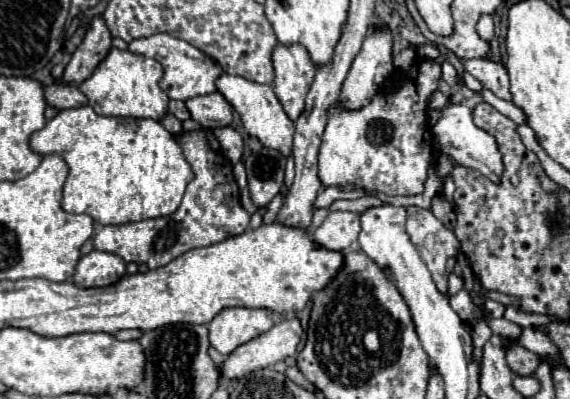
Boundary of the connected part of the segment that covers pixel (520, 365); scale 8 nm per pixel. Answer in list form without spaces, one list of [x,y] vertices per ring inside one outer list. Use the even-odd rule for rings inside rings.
[[[511,343],[506,348],[506,360],[515,375],[533,375],[535,367],[539,367],[540,357],[520,346]]]

